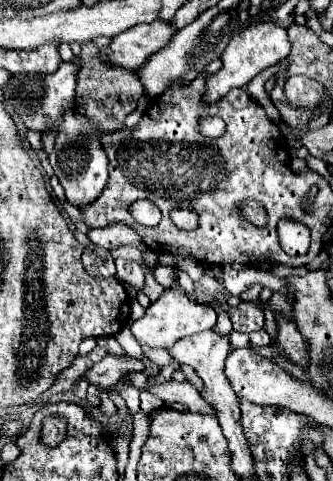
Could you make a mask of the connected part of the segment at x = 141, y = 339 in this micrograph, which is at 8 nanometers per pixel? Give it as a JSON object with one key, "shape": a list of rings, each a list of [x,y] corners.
{"shape":[[[173,286],[173,288],[165,290],[163,298],[159,298],[145,310],[143,318],[131,320],[129,330],[133,332],[133,336],[137,338],[137,342],[141,346],[169,350],[175,346],[175,342],[179,342],[185,336],[191,336],[191,334],[197,334],[203,330],[211,330],[215,326],[215,322],[217,322],[217,314],[213,308],[209,308],[205,304],[197,304],[195,300],[187,298],[187,294],[183,292],[181,286]]]}

